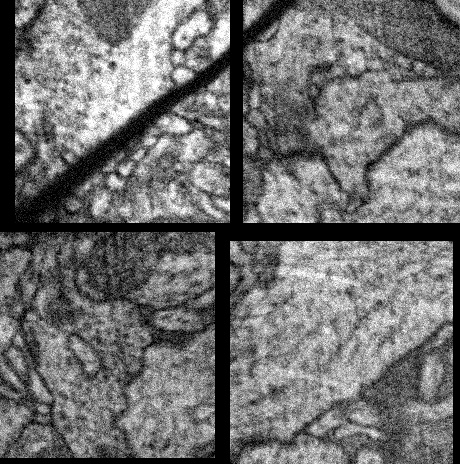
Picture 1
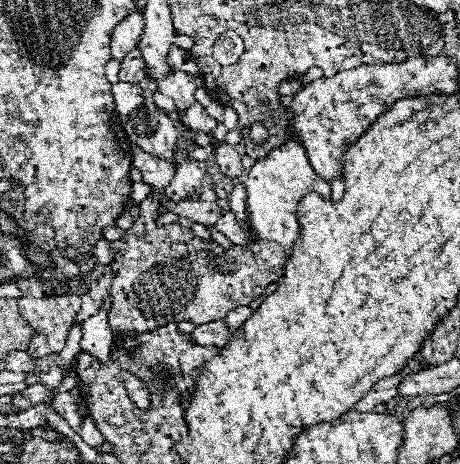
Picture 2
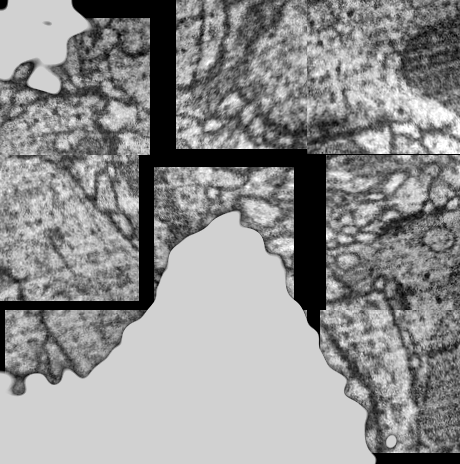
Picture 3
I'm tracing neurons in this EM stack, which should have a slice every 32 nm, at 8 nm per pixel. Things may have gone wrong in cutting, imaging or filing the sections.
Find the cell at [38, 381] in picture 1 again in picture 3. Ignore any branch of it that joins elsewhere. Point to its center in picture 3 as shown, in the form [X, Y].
[25, 95]

